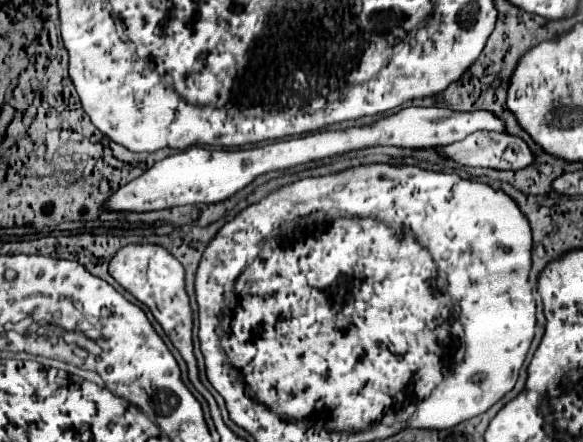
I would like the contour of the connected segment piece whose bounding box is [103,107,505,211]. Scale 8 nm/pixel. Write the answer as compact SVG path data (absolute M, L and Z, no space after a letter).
M405 107L399 113L393 113L371 125L351 127L345 131L321 131L307 137L293 137L287 141L277 141L255 149L223 151L223 149L193 147L189 151L181 151L163 161L157 161L141 177L119 187L103 203L103 209L105 211L155 211L155 209L169 209L169 207L191 205L191 203L217 203L217 201L225 201L227 197L231 197L233 193L241 191L251 181L255 181L259 175L269 171L291 169L309 161L319 161L325 157L335 157L349 151L379 147L379 145L409 147L409 149L449 145L455 141L463 141L467 135L481 129L505 131L505 125L489 111L457 113L439 107Z

